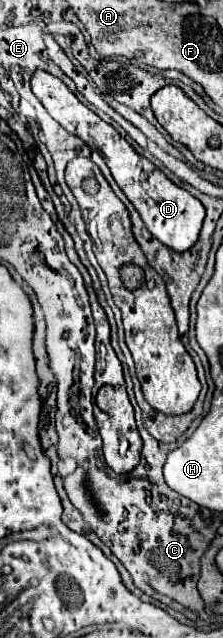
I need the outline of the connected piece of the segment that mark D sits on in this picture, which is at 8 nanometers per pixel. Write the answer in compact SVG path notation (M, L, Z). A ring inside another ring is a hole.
M37 70L31 78L31 90L39 98L39 102L45 106L45 110L67 132L79 136L91 150L101 152L115 182L125 192L129 202L137 208L147 230L161 244L173 248L175 252L185 252L187 248L191 248L197 242L199 232L201 232L201 224L205 218L205 208L193 194L175 186L155 164L151 164L147 158L137 154L131 148L131 144L125 138L121 138L119 132L111 124L103 122L93 110L89 110L85 104L81 104L77 100L77 96L59 78L47 74L45 70Z

